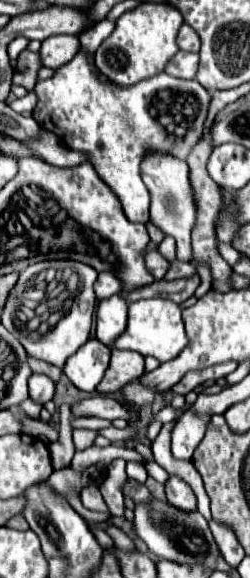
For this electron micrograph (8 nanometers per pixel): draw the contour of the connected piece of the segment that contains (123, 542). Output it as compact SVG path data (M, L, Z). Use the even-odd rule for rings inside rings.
M108 526L108 528L106 528L106 534L114 540L114 544L116 544L118 548L122 548L122 550L134 550L134 542L132 542L120 528Z

